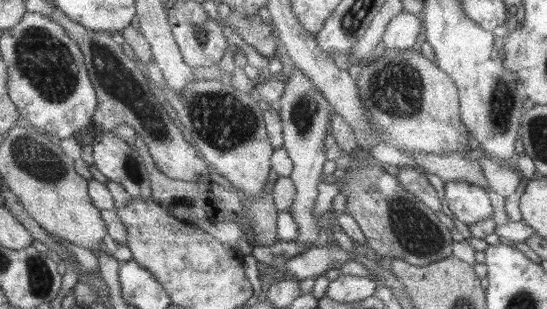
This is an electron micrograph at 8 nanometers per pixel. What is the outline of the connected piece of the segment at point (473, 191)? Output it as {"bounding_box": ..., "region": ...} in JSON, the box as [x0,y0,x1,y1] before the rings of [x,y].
{"bounding_box":[444,182,493,226],"region":[[[447,182],[444,188],[447,208],[468,226],[493,216],[492,203],[484,188],[469,182]]]}

